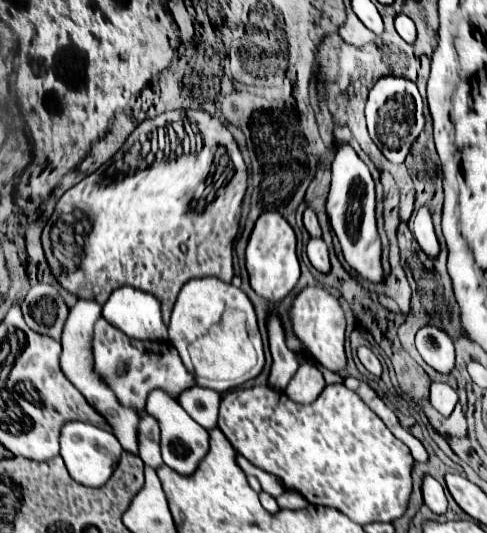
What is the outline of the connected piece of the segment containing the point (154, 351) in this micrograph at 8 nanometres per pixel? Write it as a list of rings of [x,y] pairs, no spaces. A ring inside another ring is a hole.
[[[98,319],[94,329],[94,367],[104,377],[104,381],[114,389],[116,397],[124,405],[132,405],[144,409],[144,401],[148,397],[148,389],[160,387],[170,393],[174,399],[180,391],[194,385],[192,375],[186,373],[186,367],[180,361],[178,351],[172,343],[156,343],[156,341],[138,341],[126,337],[116,327],[108,325],[104,319]]]

